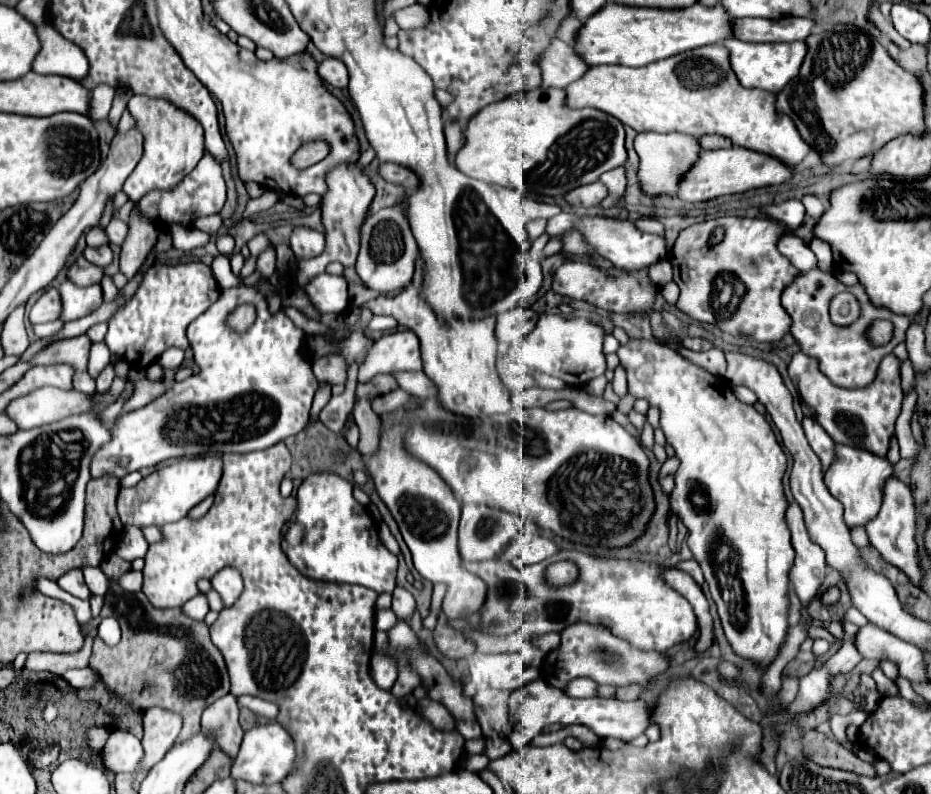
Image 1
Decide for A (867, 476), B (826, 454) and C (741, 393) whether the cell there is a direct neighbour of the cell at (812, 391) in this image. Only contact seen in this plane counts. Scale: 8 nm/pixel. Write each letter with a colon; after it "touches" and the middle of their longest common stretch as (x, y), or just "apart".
A: touches (861, 449)
B: touches (821, 427)
C: apart

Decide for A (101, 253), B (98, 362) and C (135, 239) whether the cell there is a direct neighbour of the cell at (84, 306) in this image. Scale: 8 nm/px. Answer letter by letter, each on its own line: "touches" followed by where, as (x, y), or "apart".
A: apart
B: apart
C: apart

